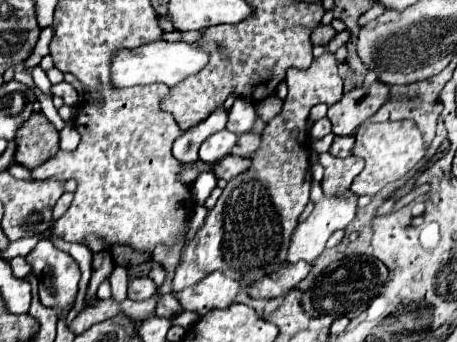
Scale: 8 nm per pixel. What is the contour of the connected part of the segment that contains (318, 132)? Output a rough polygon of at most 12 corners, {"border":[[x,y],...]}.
{"border":[[324,116],[310,130],[312,140],[320,140],[330,132],[330,120]]}

